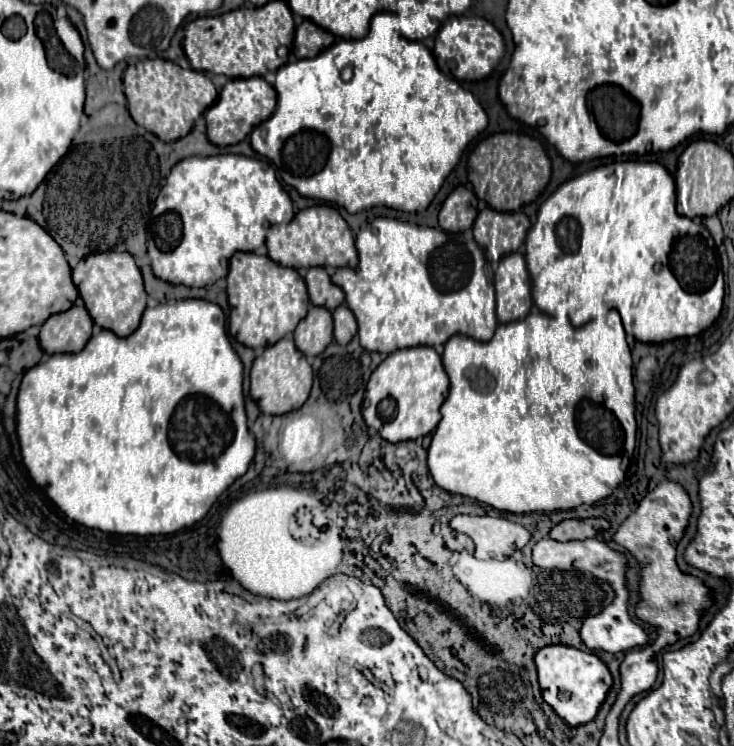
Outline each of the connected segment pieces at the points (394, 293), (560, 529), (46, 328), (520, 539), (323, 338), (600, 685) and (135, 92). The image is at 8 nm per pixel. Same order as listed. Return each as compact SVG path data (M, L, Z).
M376 217L356 235L360 263L354 269L340 267L332 281L346 293L346 303L358 319L360 343L366 351L392 353L416 345L444 345L454 335L466 335L476 341L490 341L498 327L494 299L494 271L476 245L472 231L458 235L446 233L440 227L420 227L398 219Z
M602 517L598 519L568 519L558 523L552 531L550 537L556 541L572 541L572 539L590 539L596 537L600 531L608 531L610 523Z
M72 305L68 311L46 319L40 329L40 347L46 353L78 353L92 335L92 317L86 307Z
M456 515L450 527L458 533L468 535L476 545L476 555L480 559L504 559L516 549L522 549L530 541L530 531L504 517L472 517Z
M310 307L294 331L294 341L304 355L320 355L332 341L332 313L324 307Z
M568 645L542 647L534 659L536 659L536 667L538 667L538 681L542 687L544 701L570 727L578 727L578 725L592 721L614 683L606 663L590 651L582 651L582 649L568 647Z
M144 59L128 65L124 73L126 97L132 119L156 133L162 141L176 141L190 133L196 119L216 101L218 91L214 83L194 69L182 69L166 59Z

